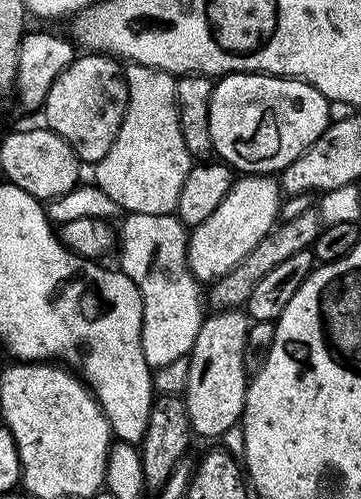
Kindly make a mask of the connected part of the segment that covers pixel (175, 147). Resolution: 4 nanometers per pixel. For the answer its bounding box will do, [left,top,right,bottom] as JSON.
[93,62,193,214]

